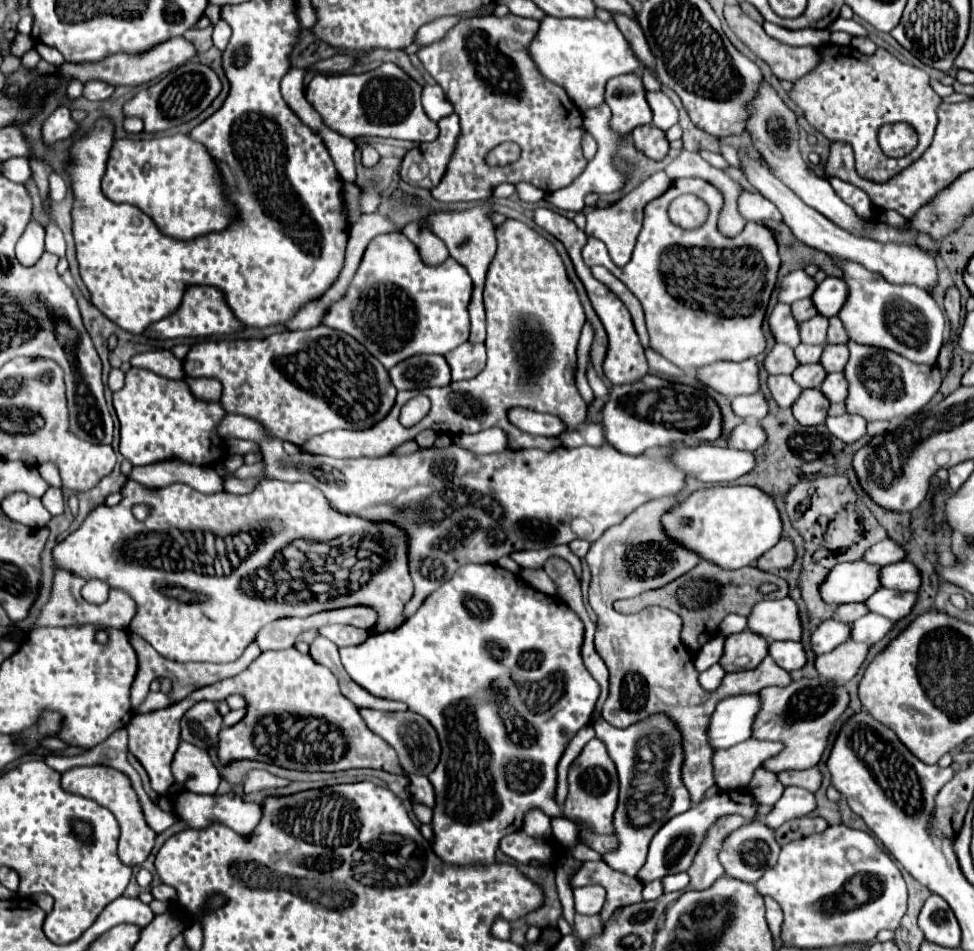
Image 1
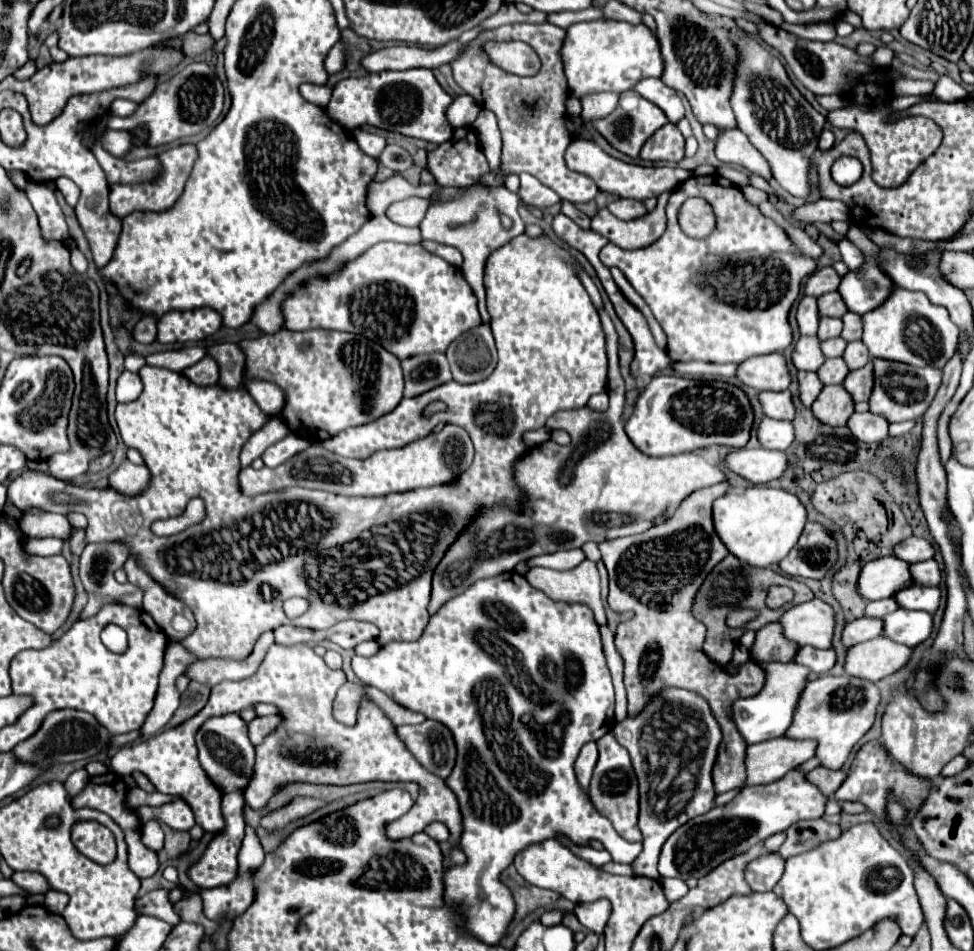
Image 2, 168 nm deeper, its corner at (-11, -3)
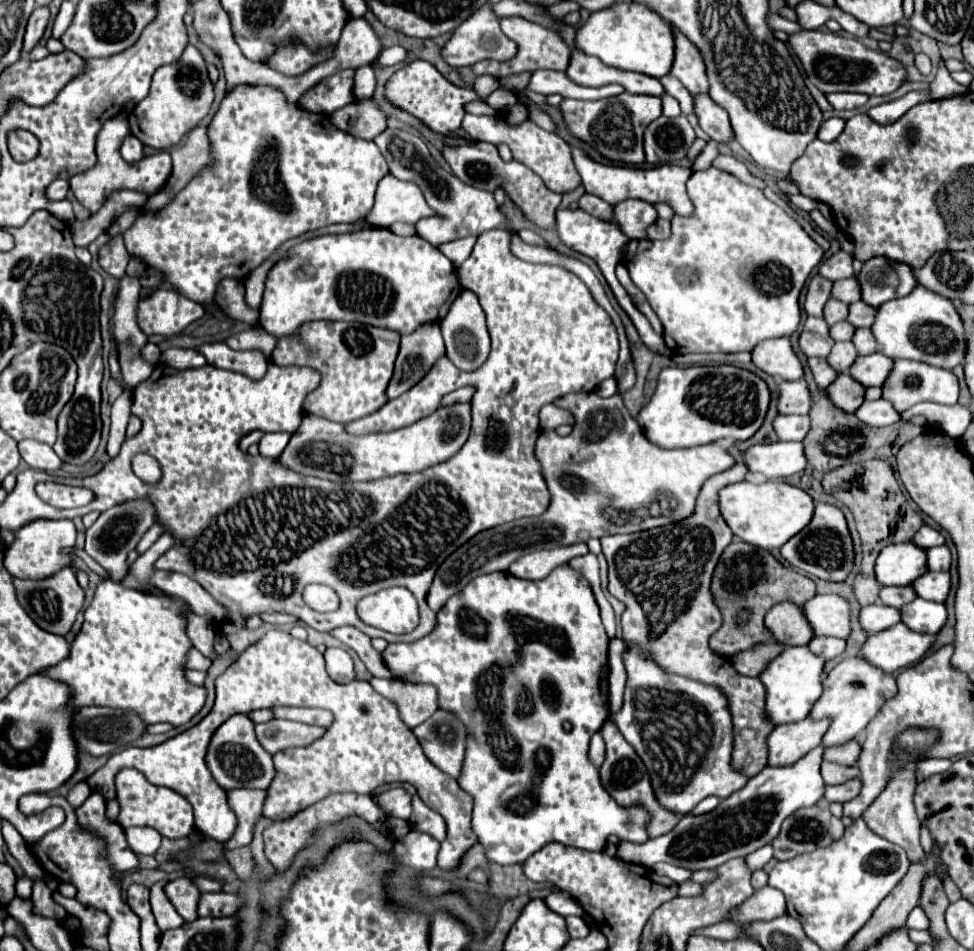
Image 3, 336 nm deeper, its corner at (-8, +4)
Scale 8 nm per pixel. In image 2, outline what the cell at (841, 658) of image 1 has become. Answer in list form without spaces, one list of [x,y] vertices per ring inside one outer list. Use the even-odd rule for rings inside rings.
[[[874,638],[856,644],[848,650],[844,660],[844,672],[868,682],[878,682],[880,678],[892,674],[910,658],[910,648],[900,646],[888,638]]]

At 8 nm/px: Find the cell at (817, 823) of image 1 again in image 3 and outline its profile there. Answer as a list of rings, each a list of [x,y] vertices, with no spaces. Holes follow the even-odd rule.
[[[813,805],[795,811],[785,819],[777,839],[771,843],[777,861],[787,861],[803,853],[811,853],[819,847],[829,847],[841,839],[845,825],[833,817],[829,809]]]

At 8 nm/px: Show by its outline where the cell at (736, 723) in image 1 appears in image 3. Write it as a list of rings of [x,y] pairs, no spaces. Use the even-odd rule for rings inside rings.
[[[785,647],[785,651],[777,655],[773,663],[769,663],[769,667],[761,673],[761,679],[767,689],[765,709],[771,723],[775,725],[793,723],[805,719],[811,713],[815,701],[823,693],[823,667],[825,659],[811,653],[809,647]]]

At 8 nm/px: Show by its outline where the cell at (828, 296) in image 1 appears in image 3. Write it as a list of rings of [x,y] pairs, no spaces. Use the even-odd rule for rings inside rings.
[[[885,257],[869,259],[857,279],[861,279],[861,299],[873,307],[905,297],[917,285],[915,273],[909,265]]]

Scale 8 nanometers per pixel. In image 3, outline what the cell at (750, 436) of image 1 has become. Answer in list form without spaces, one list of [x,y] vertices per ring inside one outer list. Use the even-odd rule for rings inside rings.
[[[779,415],[773,423],[781,441],[803,441],[809,433],[809,415]]]

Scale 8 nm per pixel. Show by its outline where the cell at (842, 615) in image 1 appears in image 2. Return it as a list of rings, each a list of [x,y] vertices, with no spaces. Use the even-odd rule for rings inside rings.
[[[884,598],[884,600],[876,600],[876,602],[868,602],[866,604],[866,610],[864,610],[864,616],[870,616],[870,618],[884,618],[886,614],[894,612],[898,606],[894,602],[894,598]]]

